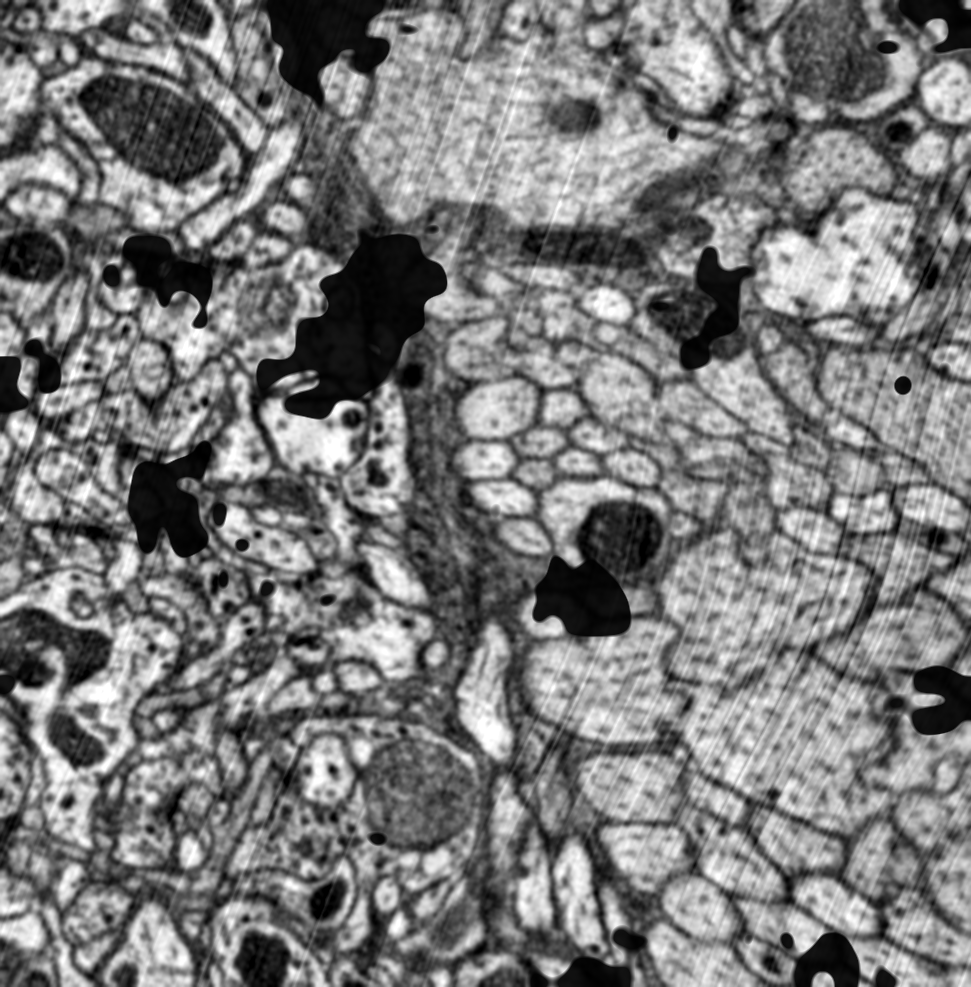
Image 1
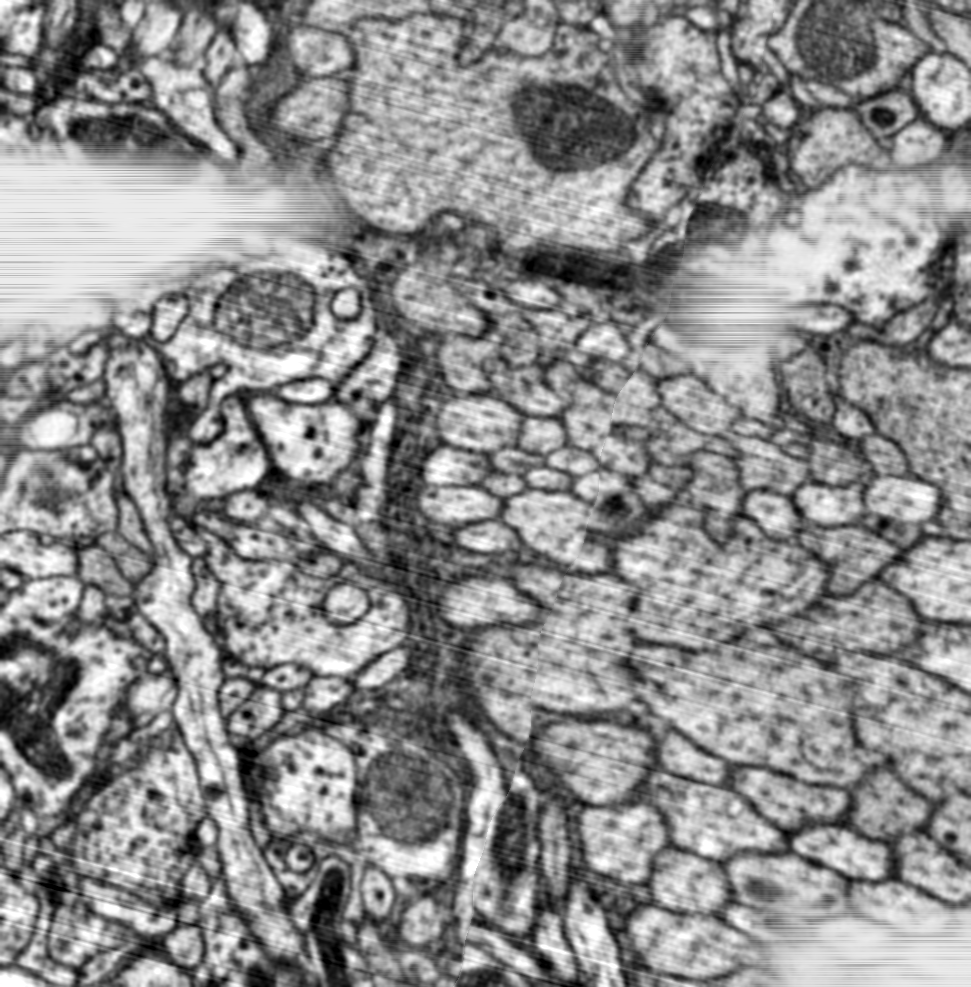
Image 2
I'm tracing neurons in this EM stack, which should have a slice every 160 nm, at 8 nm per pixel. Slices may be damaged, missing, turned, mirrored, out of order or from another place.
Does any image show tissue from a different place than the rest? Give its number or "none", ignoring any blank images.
none

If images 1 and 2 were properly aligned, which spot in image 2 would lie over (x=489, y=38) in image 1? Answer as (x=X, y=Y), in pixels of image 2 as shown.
(x=510, y=49)

